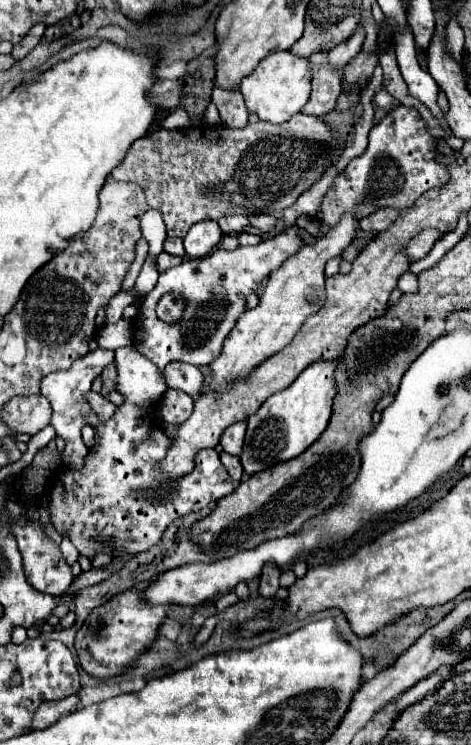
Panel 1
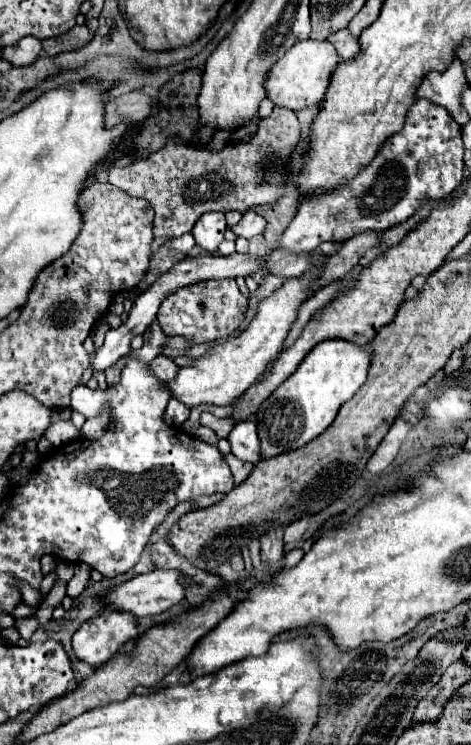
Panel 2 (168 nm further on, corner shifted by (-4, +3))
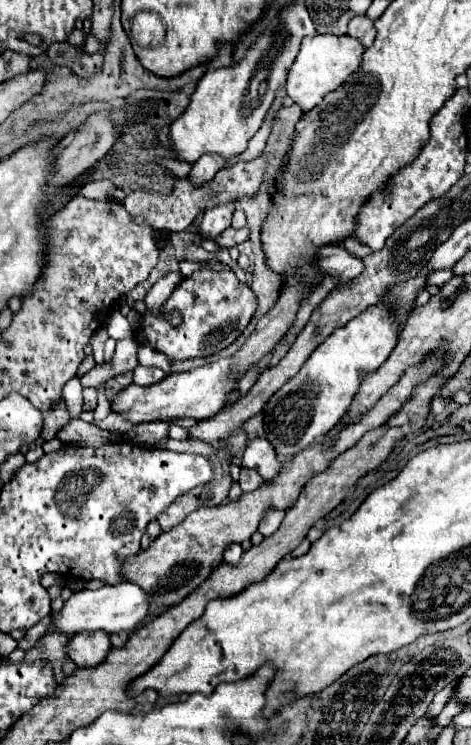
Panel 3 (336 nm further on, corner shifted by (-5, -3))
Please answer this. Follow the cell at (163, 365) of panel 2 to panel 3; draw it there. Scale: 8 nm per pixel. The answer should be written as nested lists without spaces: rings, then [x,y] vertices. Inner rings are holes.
[[[138,366],[134,370],[134,384],[138,386],[152,386],[160,380],[166,378],[166,372],[160,370],[160,368],[144,368],[144,366]]]

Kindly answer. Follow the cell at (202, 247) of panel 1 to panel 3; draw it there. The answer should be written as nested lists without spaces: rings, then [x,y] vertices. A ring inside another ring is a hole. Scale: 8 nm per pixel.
[[[218,204],[210,210],[206,210],[202,216],[202,222],[200,222],[200,236],[202,238],[220,236],[220,232],[224,232],[230,226],[234,210],[236,210],[234,204]]]

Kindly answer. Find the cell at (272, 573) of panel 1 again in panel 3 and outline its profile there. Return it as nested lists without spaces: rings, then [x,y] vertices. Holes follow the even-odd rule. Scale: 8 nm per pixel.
[[[268,508],[268,510],[264,512],[264,518],[262,518],[260,526],[258,526],[258,532],[260,532],[260,534],[264,534],[264,536],[270,536],[272,532],[276,532],[276,530],[278,530],[278,526],[280,526],[282,518],[284,518],[284,510]]]

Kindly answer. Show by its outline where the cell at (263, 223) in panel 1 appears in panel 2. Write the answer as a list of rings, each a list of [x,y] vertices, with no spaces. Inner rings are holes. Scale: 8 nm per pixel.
[[[249,210],[243,214],[243,218],[239,220],[239,224],[233,226],[233,232],[237,236],[243,236],[243,238],[253,238],[253,236],[259,236],[265,232],[265,218],[259,216],[255,210]]]

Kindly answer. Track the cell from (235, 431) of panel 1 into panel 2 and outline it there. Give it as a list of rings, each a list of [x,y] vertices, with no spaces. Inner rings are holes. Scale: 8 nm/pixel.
[[[251,420],[237,422],[227,440],[231,444],[231,454],[235,454],[239,460],[247,460],[253,464],[259,462],[259,438],[255,422]]]

